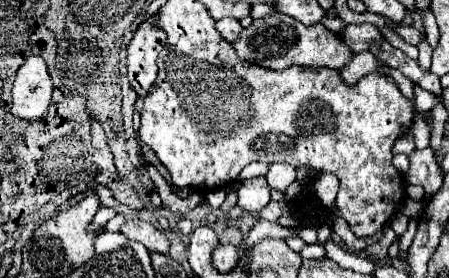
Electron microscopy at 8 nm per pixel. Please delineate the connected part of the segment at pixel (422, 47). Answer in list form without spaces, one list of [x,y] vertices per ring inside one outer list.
[[[427,41],[419,43],[419,45],[417,45],[417,49],[419,49],[419,59],[417,59],[419,67],[421,67],[423,71],[429,71],[429,65],[431,65],[431,53],[433,53],[433,49],[429,47],[429,43],[427,43]]]

